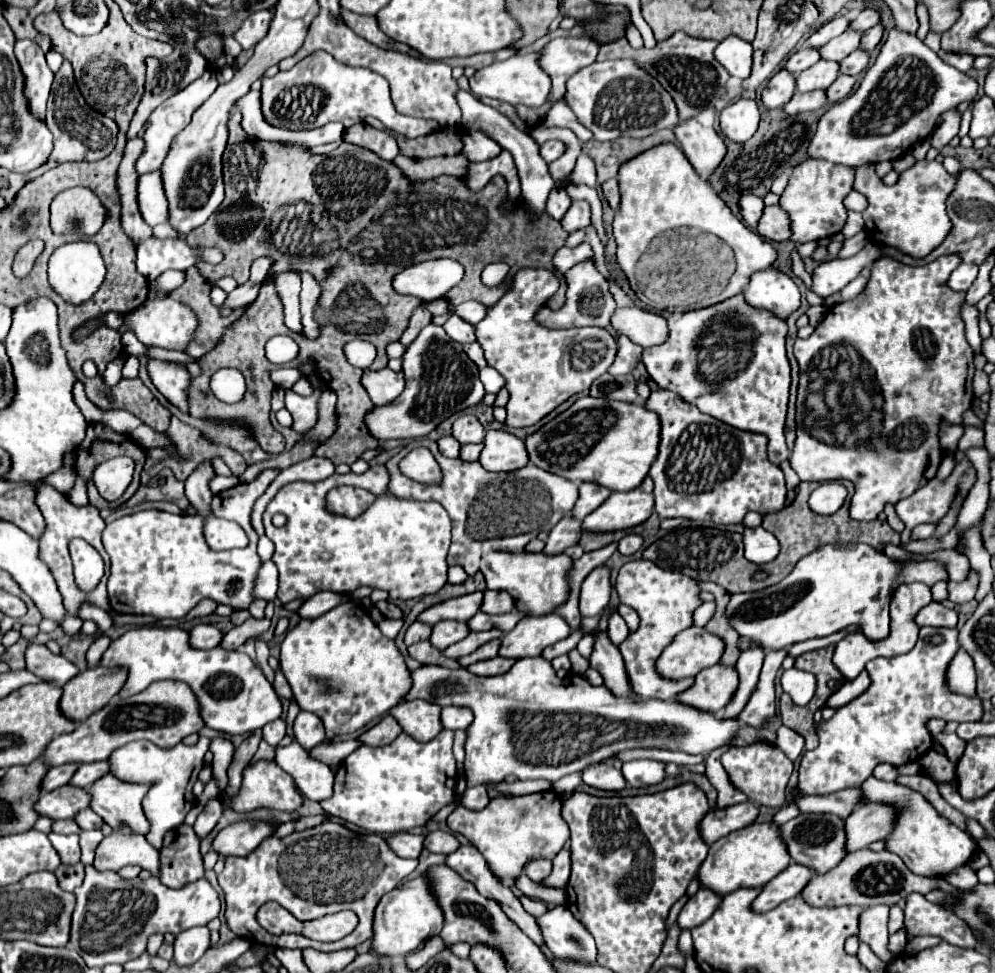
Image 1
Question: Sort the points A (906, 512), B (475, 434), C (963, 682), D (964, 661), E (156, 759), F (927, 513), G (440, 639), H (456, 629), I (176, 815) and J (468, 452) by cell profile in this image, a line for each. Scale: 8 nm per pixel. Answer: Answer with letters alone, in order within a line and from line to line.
A F
B
C D
E I
G H
J

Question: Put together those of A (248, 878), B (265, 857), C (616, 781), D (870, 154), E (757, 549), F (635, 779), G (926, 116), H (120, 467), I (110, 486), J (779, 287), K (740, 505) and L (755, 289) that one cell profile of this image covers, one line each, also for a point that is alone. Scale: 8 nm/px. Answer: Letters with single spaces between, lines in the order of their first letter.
A B
C
D G
E
F
H I
J L
K

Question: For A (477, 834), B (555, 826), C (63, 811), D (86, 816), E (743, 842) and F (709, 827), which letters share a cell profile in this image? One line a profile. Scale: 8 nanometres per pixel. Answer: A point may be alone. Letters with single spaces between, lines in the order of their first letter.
A B
C
D
E
F

